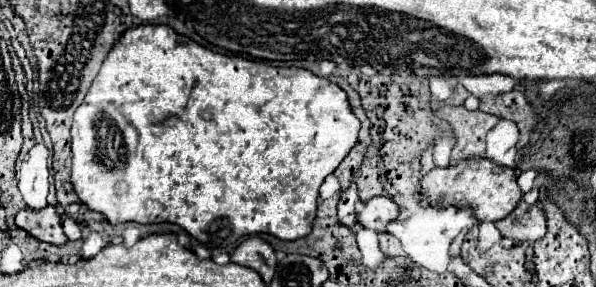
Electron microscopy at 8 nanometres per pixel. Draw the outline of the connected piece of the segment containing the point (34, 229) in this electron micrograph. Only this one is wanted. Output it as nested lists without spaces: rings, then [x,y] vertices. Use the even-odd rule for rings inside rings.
[[[46,206],[42,210],[30,210],[30,208],[20,210],[16,214],[16,226],[48,244],[60,246],[68,240],[62,232],[62,222],[54,206]]]

